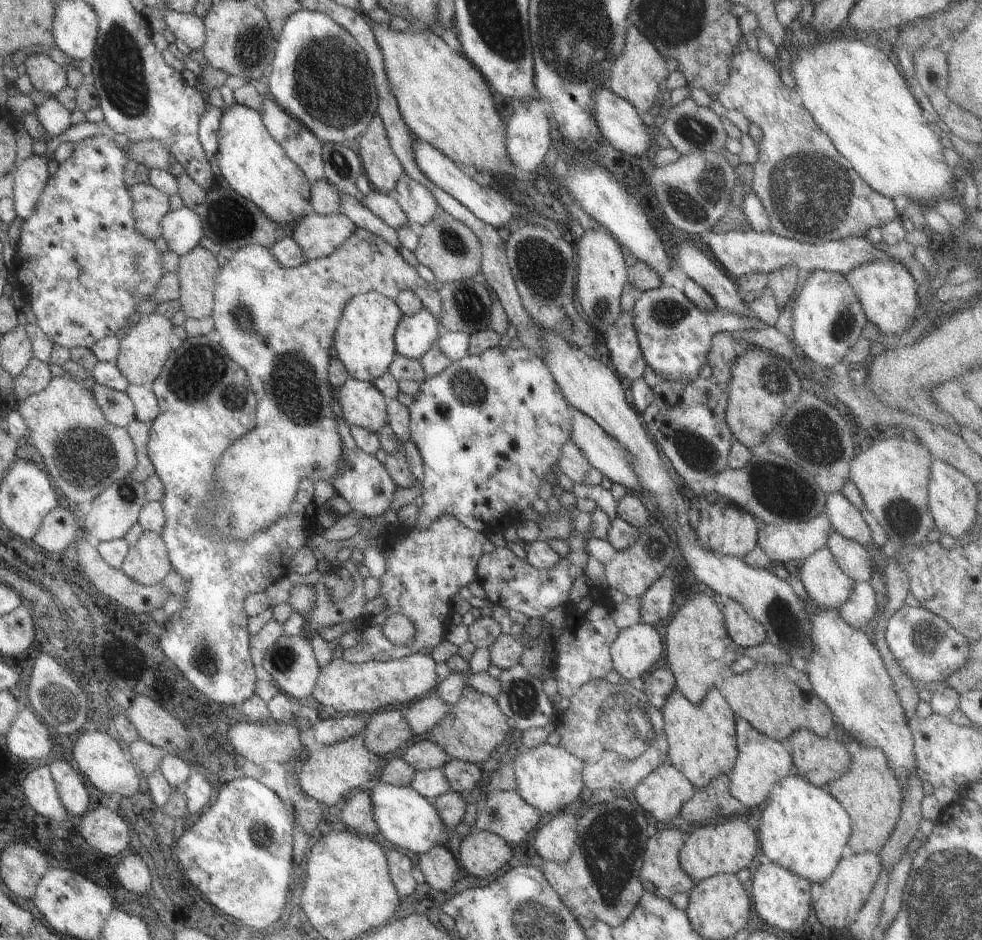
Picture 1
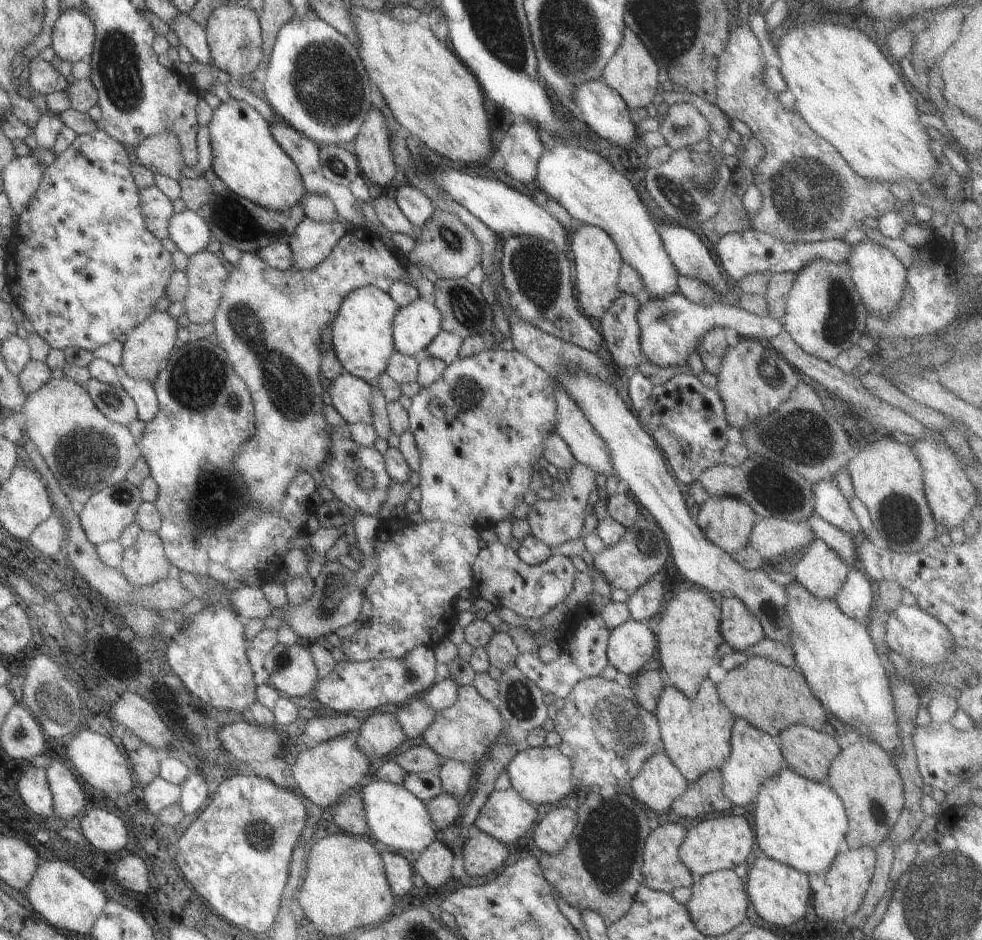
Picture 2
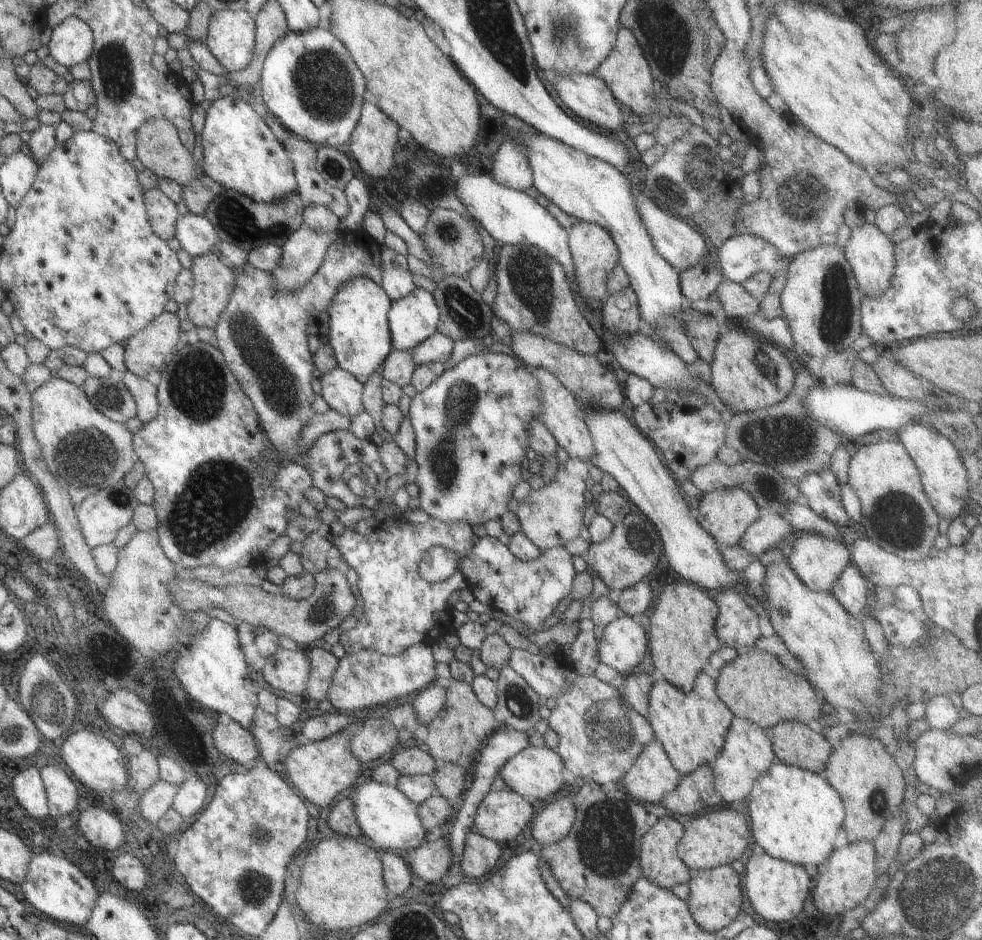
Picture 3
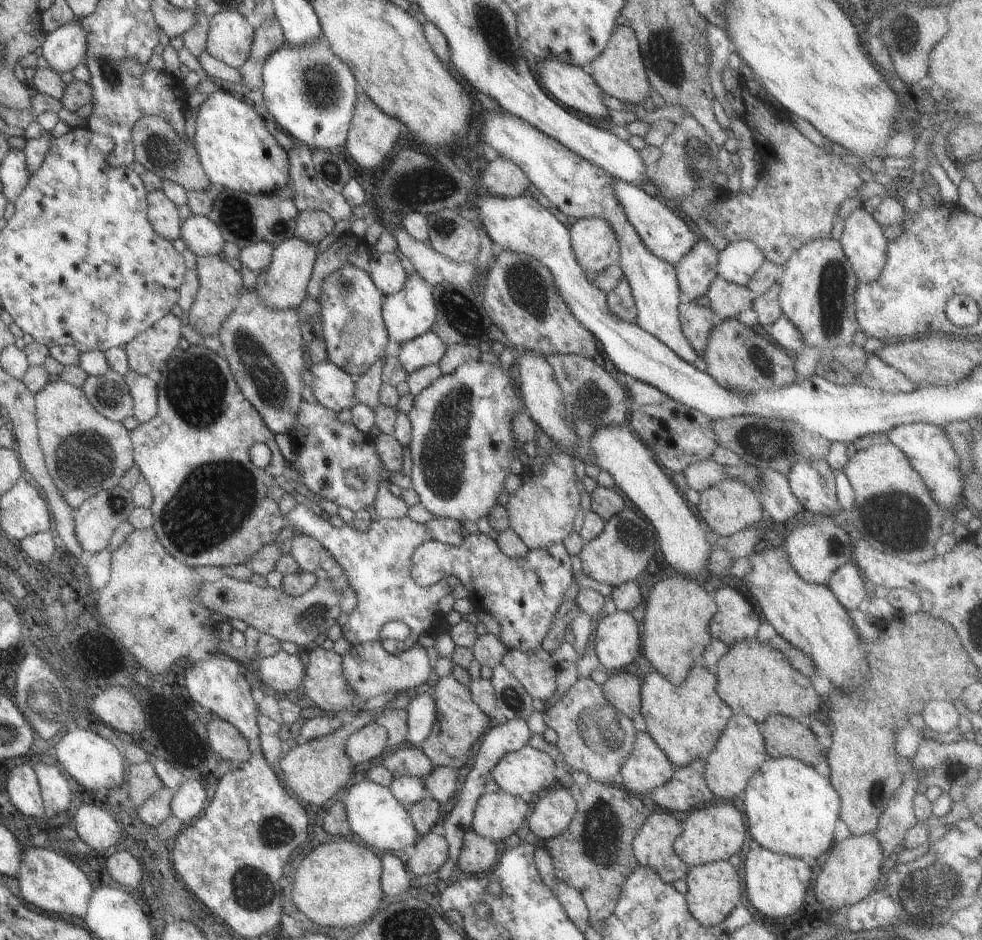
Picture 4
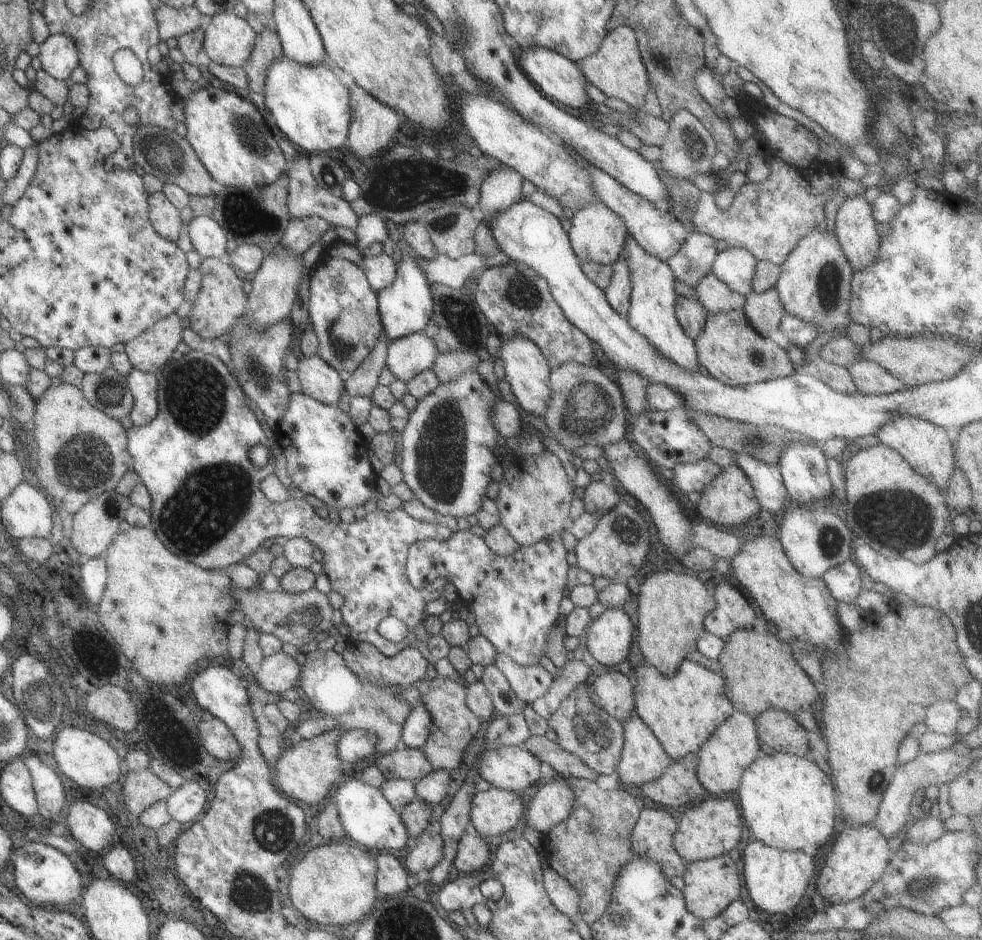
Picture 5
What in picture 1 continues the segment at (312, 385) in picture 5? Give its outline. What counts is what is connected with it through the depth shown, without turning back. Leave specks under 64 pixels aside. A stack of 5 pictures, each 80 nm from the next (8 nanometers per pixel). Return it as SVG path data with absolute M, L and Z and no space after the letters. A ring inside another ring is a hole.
M349 377L342 385L333 389L334 399L343 412L343 419L355 425L376 432L388 424L387 399L370 381L358 381Z

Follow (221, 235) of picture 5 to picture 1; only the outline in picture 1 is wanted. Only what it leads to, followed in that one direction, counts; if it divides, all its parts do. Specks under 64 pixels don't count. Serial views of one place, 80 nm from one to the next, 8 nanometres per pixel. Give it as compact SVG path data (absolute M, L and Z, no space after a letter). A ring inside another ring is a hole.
M183 206L161 216L158 231L159 237L167 244L167 251L177 255L189 252L203 236L198 216L193 209Z

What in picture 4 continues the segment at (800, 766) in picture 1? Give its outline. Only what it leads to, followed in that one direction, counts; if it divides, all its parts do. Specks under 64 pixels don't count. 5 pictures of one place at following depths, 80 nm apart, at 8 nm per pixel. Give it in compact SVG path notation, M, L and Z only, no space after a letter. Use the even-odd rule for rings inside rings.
M769 715L759 726L767 756L773 759L791 757L809 766L824 759L819 745L815 746L815 735L799 721L783 715Z

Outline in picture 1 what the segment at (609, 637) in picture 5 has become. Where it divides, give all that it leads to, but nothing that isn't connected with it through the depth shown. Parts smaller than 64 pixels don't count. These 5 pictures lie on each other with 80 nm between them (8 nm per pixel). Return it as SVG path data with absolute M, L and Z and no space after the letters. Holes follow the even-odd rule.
M643 622L620 629L611 641L612 669L624 682L637 683L663 654L661 638L654 627Z

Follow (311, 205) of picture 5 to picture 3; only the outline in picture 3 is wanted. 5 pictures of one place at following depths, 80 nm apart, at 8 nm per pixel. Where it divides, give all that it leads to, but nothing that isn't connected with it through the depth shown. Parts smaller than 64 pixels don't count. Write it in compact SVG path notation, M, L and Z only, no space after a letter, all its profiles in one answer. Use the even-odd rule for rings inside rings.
M288 132L281 141L282 147L291 159L295 192L303 206L318 204L328 208L339 220L345 220L348 204L345 193L327 184L317 172L315 157L316 147L309 141L300 139Z

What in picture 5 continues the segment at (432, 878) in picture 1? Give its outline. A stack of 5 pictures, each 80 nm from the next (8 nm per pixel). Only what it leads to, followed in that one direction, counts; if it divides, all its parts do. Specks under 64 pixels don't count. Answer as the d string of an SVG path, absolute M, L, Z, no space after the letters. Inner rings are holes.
M425 830L411 839L407 856L403 860L409 872L417 873L419 870L430 870L442 857L442 838L440 834Z

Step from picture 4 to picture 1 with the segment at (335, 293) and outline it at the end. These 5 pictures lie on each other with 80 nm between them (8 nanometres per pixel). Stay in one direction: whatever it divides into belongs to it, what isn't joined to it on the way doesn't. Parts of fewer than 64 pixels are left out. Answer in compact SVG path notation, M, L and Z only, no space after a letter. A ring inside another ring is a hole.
M375 291L356 294L344 304L334 328L333 342L337 359L343 364L349 377L372 382L387 371L396 355L393 335L401 317L395 301Z

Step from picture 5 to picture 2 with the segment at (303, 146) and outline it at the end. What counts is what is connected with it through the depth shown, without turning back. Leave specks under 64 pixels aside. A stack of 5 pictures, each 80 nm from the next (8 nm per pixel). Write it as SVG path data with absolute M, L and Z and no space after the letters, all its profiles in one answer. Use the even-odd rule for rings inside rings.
M309 11L279 28L265 63L263 98L275 116L319 146L355 138L372 106L373 87L355 43Z

